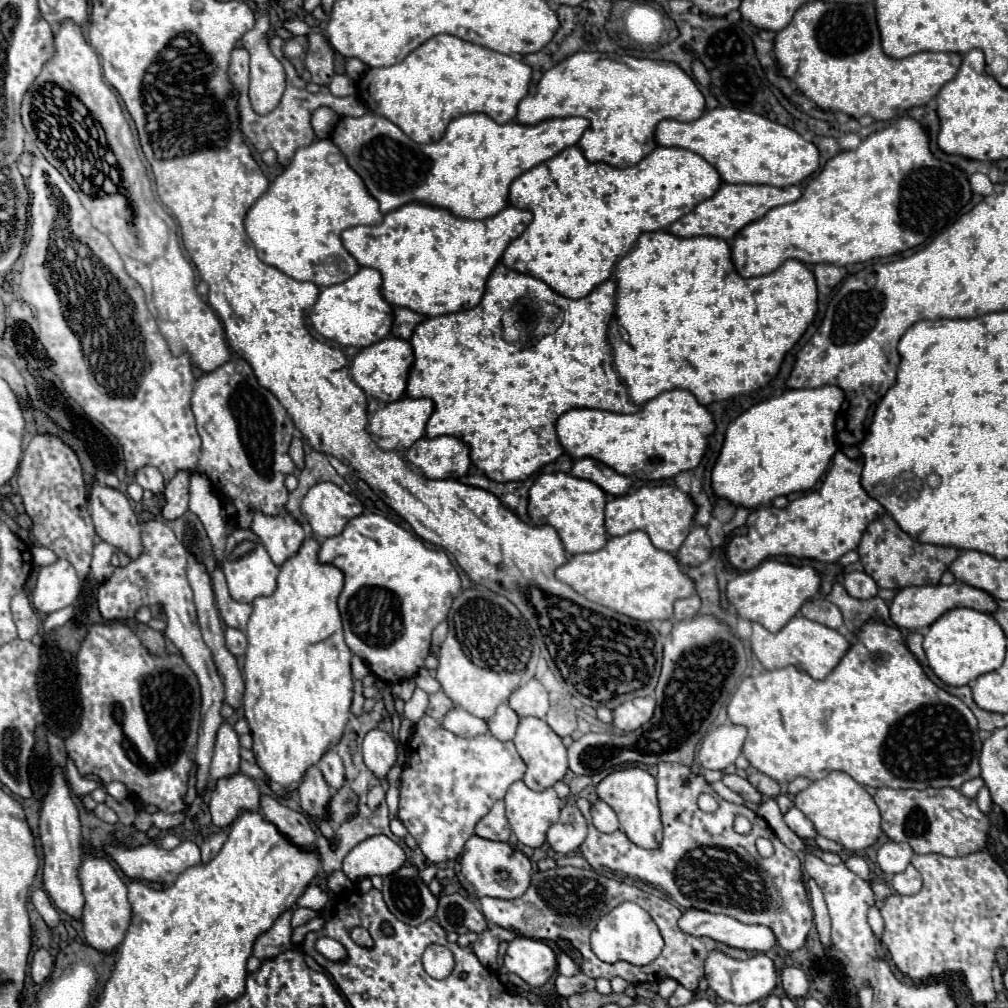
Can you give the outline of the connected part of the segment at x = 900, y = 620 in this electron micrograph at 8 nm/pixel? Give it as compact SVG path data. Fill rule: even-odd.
M955 581L951 585L921 585L921 587L905 587L901 589L893 603L891 603L891 619L897 627L905 629L905 631L921 631L927 629L931 623L935 623L945 611L955 609L955 607L971 607L983 613L995 613L997 611L997 601L993 599L993 595L989 595L983 589L971 587L967 583Z

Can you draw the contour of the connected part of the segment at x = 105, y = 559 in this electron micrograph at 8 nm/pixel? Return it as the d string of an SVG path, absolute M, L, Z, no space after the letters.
M105 541L95 545L95 549L93 549L93 561L91 561L91 575L97 581L105 581L113 573L111 555L113 555L113 545L109 545Z

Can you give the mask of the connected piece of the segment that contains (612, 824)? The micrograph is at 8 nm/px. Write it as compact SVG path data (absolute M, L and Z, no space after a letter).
M597 799L591 805L591 817L593 817L593 825L601 831L601 833L613 833L619 829L619 821L615 811L601 799Z

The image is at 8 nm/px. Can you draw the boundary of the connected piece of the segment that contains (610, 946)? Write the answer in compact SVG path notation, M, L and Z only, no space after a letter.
M621 903L597 921L595 929L591 931L591 949L605 963L625 959L633 965L647 965L661 953L663 937L659 933L659 927L653 925L653 919L645 909L633 903Z

